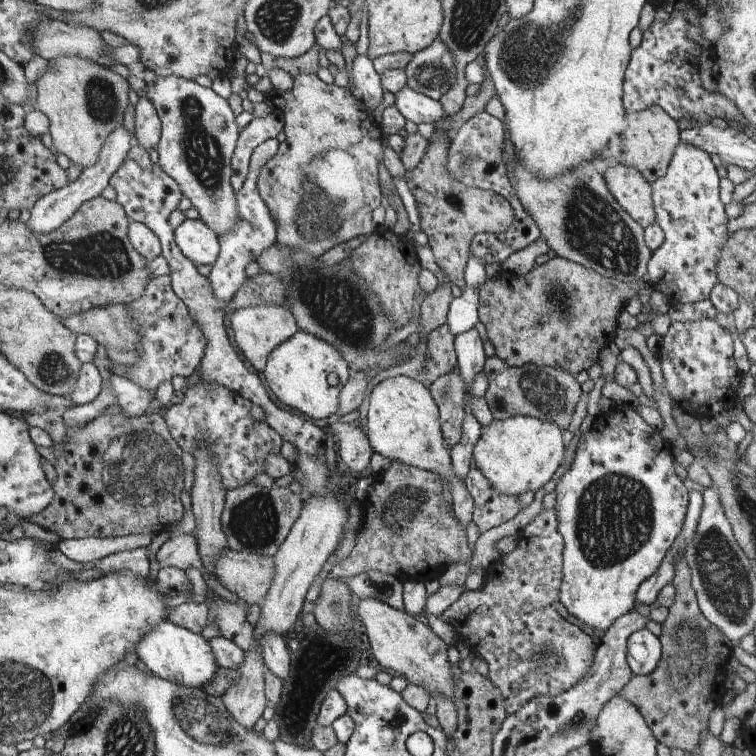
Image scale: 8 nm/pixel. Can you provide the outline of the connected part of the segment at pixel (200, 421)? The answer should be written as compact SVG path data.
M199 381L193 386L189 386L184 394L184 399L180 404L170 405L169 410L163 412L165 419L171 423L169 430L174 435L174 440L178 441L184 451L194 454L196 450L200 450L200 444L206 444L212 464L218 468L222 484L226 490L236 490L252 483L254 478L259 474L264 474L266 468L266 458L270 454L280 454L282 456L282 448L286 448L286 439L281 433L276 432L274 428L266 420L256 420L252 418L250 409L253 402L244 396L226 388L219 383L208 383L207 385Z

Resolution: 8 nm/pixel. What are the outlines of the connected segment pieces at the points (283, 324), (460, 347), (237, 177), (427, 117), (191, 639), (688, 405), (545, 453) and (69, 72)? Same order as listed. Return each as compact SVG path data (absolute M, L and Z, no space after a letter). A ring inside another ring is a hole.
M264 306L244 307L237 309L230 316L230 326L232 326L232 334L234 334L234 342L240 350L240 354L244 356L246 362L250 362L258 372L262 372L266 368L269 360L270 352L279 344L285 342L299 331L297 321L294 320L293 313L289 307L283 306Z
M476 327L455 336L457 368L460 370L462 380L466 382L466 399L472 397L470 386L477 374L483 372L484 364L487 360L482 344L482 339Z
M279 111L270 113L266 118L254 117L242 130L241 138L237 140L237 148L232 158L232 185L235 191L242 190L242 186L249 178L249 164L252 162L253 152L266 140L275 138L284 130L284 120Z
M406 85L400 92L394 94L394 105L405 116L415 124L422 122L438 123L445 117L446 110L442 108L441 101L434 100L421 92L416 92Z
M168 620L154 626L140 640L140 644L136 644L136 654L154 676L190 688L203 689L204 684L214 678L220 667L208 640L204 639L201 634L194 634L186 628L174 626Z
M716 319L672 321L662 337L659 359L666 390L688 414L696 418L713 418L720 412L732 412L738 404L738 386L743 373L734 361L732 330L724 329Z
M531 416L494 419L488 426L481 427L480 438L473 448L474 466L498 494L518 497L529 491L536 492L552 480L564 460L562 432L554 422Z
M65 54L50 62L47 73L34 79L38 92L36 108L50 120L56 150L86 170L98 164L110 132L122 127L130 86L121 75L90 59Z

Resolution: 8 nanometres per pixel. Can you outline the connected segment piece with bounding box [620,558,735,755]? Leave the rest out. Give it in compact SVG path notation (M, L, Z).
M685 559L678 560L674 568L676 572L671 583L676 588L676 598L661 624L659 638L663 651L658 666L650 674L635 675L622 688L620 695L640 710L658 744L668 745L670 749L682 749L682 752L693 755L702 733L707 731L710 712L722 706L727 691L725 682L730 668L735 665L735 645L702 614Z

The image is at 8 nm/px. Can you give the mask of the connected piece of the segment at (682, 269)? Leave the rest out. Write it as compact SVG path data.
M678 142L674 156L670 160L666 174L651 183L655 223L664 231L664 244L652 253L647 264L648 285L668 297L669 304L694 304L710 298L715 284L719 283L716 264L720 260L720 250L728 240L728 216L720 200L720 178L710 156L704 150Z

